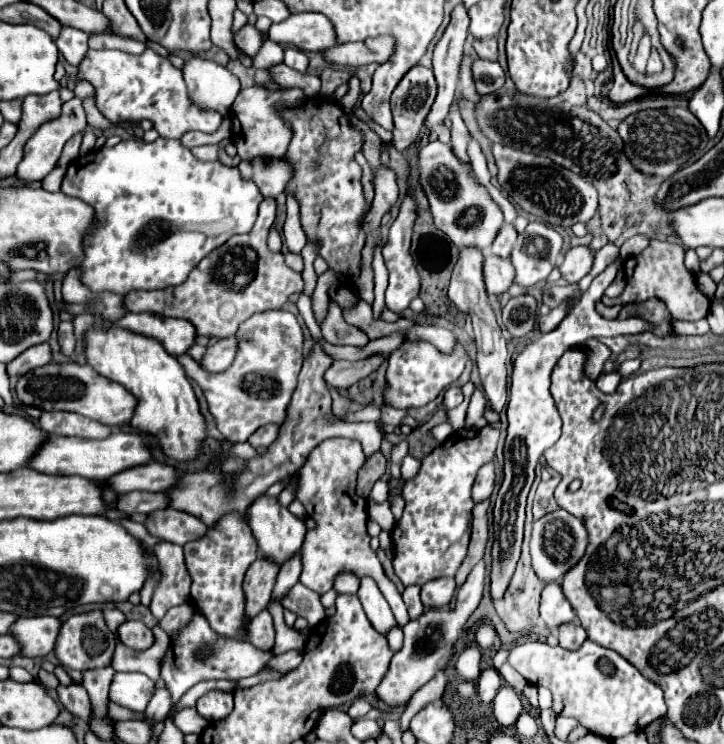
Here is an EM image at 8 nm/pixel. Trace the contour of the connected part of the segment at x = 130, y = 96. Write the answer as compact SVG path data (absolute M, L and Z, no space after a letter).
M146 47L146 51L140 55L118 49L88 51L84 61L80 63L78 77L84 77L94 85L98 111L112 123L150 119L160 137L166 139L180 139L186 131L194 129L212 133L222 123L222 115L214 109L196 109L196 105L192 105L180 69L158 55L152 47Z

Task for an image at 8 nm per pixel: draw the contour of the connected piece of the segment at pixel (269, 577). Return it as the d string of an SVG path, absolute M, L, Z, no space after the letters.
M258 557L246 571L244 595L246 595L246 619L256 617L270 603L270 593L280 567Z

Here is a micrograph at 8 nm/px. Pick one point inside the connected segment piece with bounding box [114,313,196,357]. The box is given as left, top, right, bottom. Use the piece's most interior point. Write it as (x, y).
(177, 335)

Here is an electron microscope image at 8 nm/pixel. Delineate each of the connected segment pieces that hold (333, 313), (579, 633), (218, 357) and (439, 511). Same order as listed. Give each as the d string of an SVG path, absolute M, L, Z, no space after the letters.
M334 299L328 301L328 311L326 311L326 317L322 319L320 327L322 327L324 339L328 343L332 343L332 345L356 345L356 347L362 347L362 345L368 343L368 337L360 327L344 323L342 309Z
M570 623L570 625L560 625L558 627L558 637L560 637L560 647L574 651L578 649L588 637L586 631L578 625L578 623Z
M236 335L220 339L218 343L210 345L204 359L200 361L200 365L208 371L224 371L232 365L234 357L236 357L236 349L238 349L238 341Z
M458 429L448 441L424 457L418 475L404 485L404 515L392 529L394 571L408 585L424 585L432 579L454 577L466 557L472 519L470 489L482 465L492 461L498 443L496 429Z

